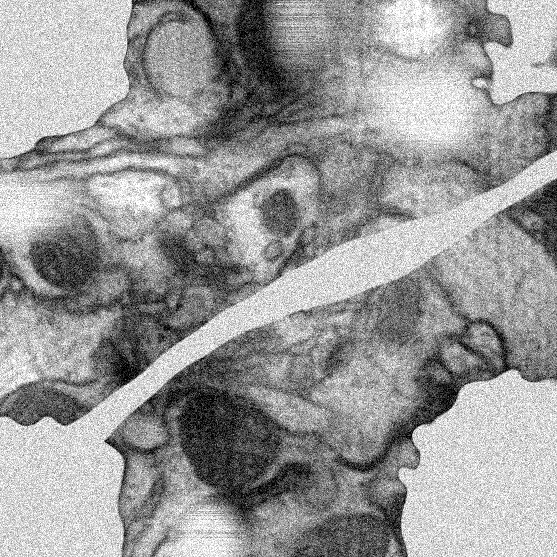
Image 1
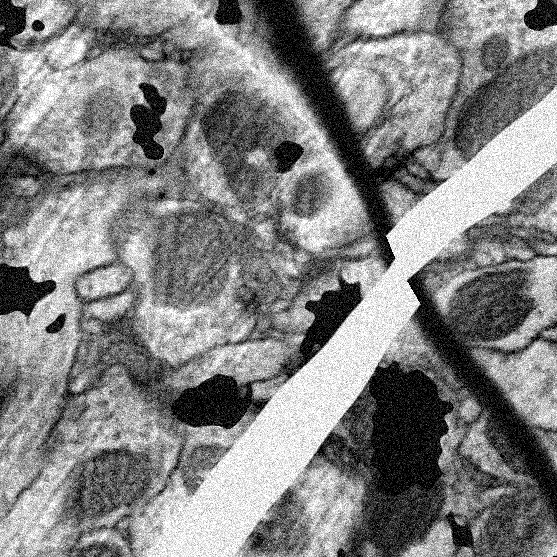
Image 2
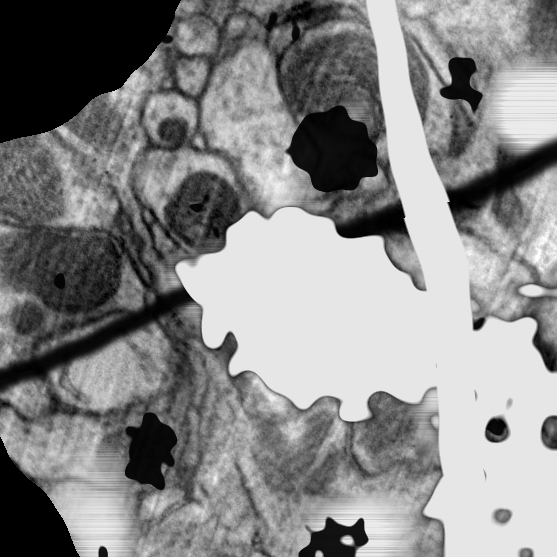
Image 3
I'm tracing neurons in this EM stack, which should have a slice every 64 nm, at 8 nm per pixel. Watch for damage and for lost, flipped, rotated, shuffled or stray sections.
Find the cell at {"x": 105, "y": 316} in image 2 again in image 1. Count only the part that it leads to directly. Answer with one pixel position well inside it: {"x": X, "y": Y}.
{"x": 457, "y": 359}

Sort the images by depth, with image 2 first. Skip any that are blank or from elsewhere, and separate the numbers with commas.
2, 3, 1

